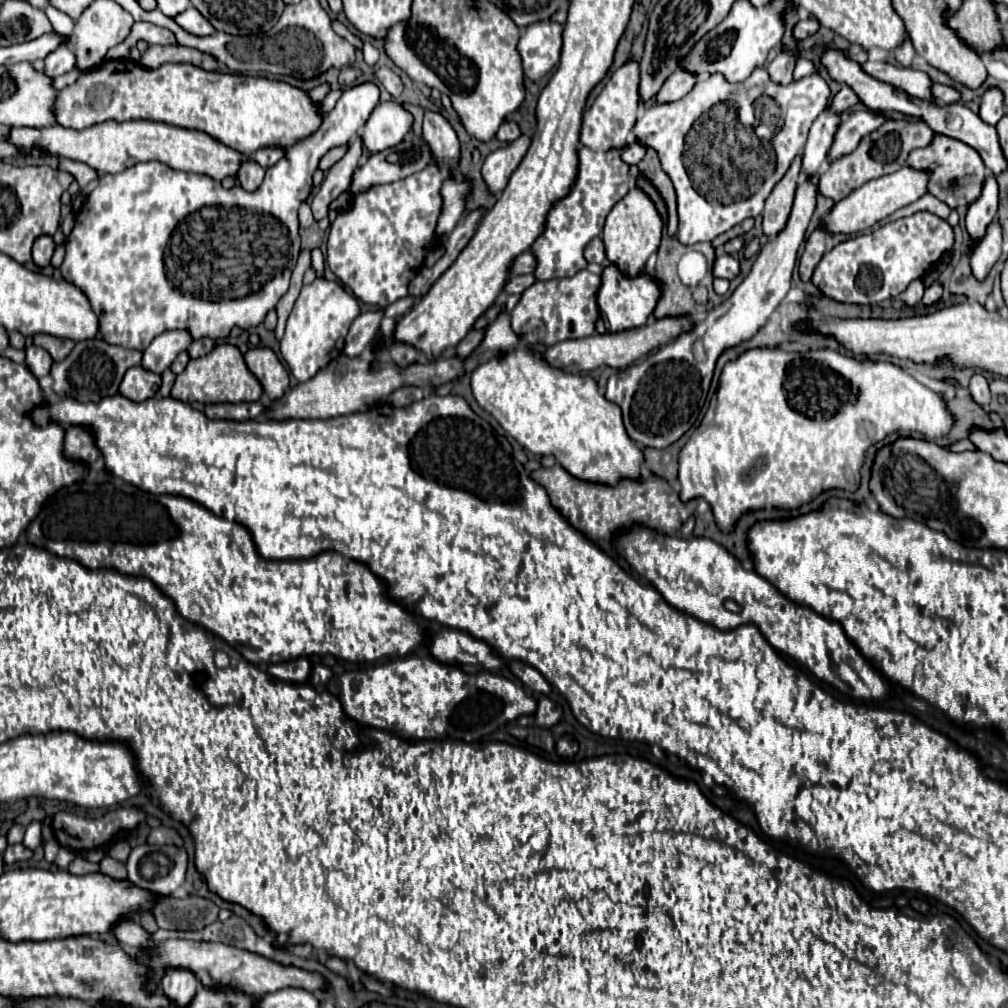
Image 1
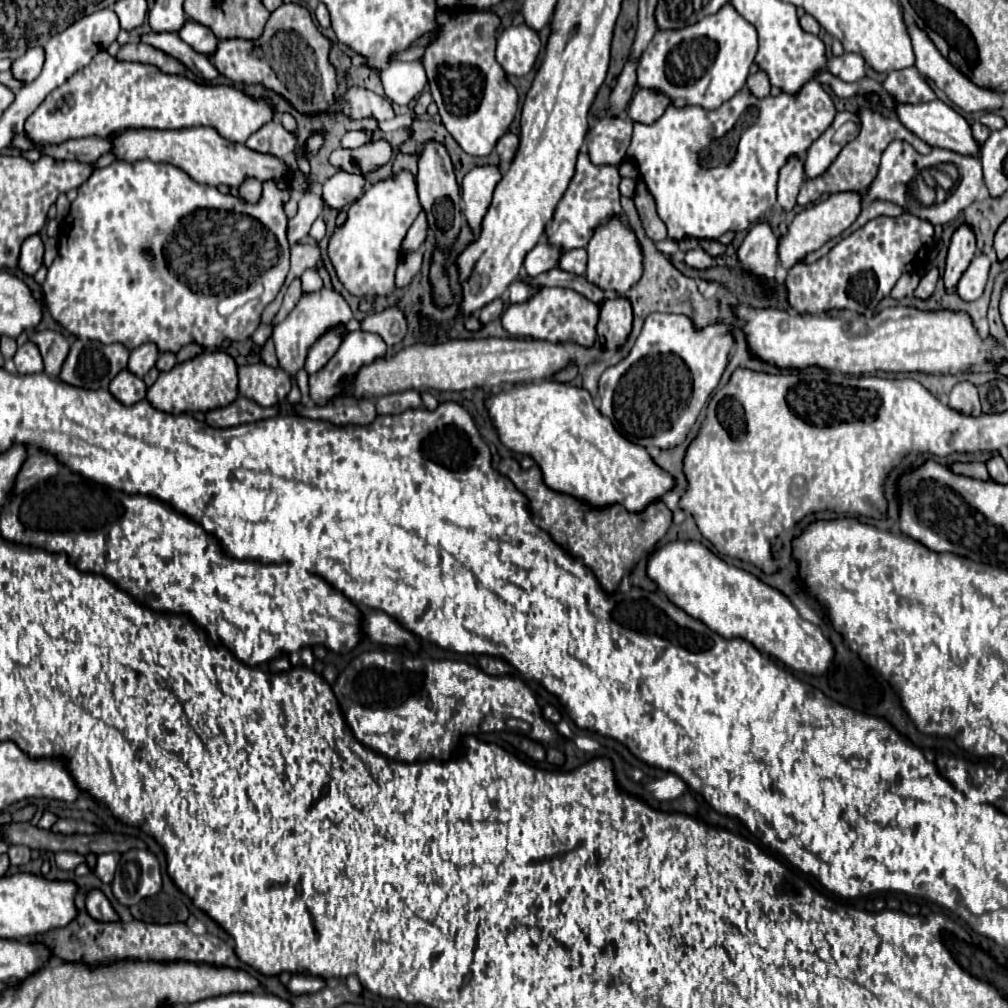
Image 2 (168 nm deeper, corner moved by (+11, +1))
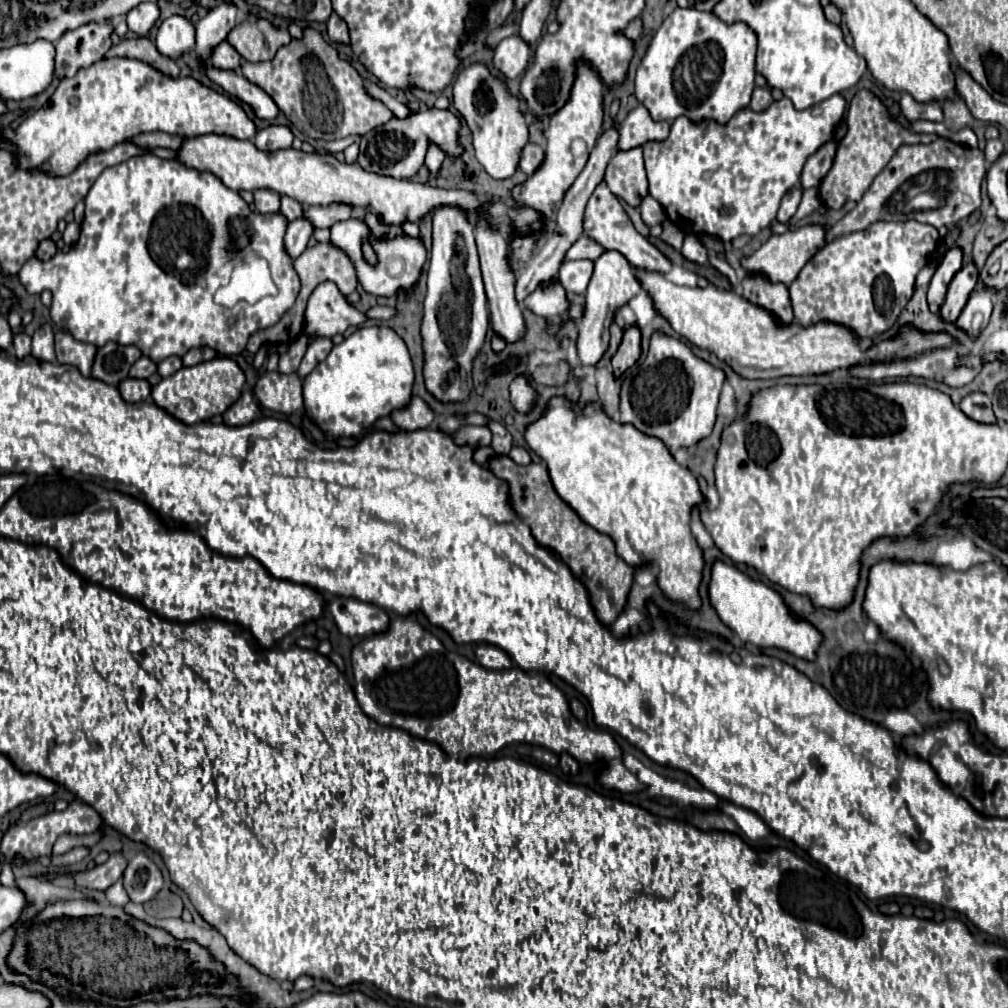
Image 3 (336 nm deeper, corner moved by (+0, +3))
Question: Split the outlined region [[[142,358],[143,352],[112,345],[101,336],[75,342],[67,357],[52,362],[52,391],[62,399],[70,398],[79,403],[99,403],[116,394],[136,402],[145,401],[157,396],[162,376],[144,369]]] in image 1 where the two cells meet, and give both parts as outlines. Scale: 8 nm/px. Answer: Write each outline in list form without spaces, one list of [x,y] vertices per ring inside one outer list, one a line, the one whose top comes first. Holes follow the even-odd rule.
[[[101,336],[95,339],[75,342],[75,347],[64,359],[53,361],[50,376],[52,377],[52,391],[60,398],[70,398],[79,403],[99,403],[102,399],[113,397],[119,394],[119,385],[128,369],[134,366],[141,366],[143,352],[132,350],[119,345],[112,345],[104,341]]]
[[[134,366],[122,378],[119,395],[136,402],[145,401],[157,396],[161,384],[161,374],[152,373],[142,366]]]

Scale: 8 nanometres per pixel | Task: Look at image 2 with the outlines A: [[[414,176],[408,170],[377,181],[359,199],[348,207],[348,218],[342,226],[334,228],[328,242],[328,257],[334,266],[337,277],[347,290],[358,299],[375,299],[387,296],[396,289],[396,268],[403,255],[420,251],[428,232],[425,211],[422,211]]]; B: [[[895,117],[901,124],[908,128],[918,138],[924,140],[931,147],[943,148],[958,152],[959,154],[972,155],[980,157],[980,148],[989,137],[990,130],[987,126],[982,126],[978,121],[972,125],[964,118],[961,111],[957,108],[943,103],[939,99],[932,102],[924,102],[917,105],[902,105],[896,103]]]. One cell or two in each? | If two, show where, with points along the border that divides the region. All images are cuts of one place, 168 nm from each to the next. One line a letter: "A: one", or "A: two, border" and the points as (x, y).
A: two, border (421, 210), (406, 230), (400, 244), (400, 250), (404, 254)
B: two, border (972, 125), (972, 138), (977, 143), (979, 149)

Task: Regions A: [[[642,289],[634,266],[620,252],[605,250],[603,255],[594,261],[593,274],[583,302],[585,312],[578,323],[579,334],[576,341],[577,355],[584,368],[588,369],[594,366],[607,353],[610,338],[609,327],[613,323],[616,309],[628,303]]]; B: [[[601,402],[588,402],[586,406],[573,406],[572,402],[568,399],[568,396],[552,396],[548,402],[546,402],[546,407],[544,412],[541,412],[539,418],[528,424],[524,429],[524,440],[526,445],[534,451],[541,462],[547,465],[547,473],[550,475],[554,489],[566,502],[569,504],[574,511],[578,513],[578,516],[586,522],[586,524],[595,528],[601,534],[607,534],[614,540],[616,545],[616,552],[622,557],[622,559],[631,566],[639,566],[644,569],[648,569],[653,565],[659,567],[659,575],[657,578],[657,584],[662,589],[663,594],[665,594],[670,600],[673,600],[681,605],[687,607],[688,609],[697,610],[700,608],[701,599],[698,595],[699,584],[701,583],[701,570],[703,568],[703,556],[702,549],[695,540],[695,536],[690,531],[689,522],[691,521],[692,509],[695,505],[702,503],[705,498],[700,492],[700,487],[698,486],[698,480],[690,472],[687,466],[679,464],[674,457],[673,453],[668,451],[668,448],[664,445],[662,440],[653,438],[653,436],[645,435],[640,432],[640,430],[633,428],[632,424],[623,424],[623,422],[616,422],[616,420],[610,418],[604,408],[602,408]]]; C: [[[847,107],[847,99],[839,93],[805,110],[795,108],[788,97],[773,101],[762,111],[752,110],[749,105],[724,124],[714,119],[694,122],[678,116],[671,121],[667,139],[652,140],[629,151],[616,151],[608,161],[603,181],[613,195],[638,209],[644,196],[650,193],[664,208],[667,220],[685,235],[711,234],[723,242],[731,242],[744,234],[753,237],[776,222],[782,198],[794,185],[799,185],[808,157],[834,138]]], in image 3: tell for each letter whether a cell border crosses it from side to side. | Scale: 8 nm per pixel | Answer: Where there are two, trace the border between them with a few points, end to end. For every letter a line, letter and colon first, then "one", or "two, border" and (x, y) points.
A: one
B: one
C: two, border (643, 147), (642, 158), (648, 183), (648, 192)

